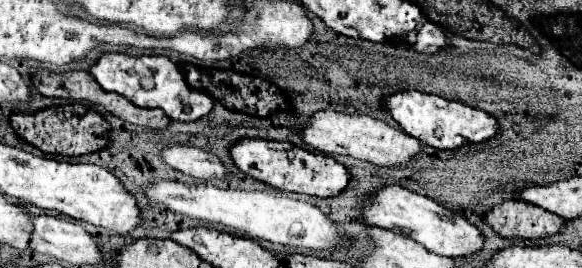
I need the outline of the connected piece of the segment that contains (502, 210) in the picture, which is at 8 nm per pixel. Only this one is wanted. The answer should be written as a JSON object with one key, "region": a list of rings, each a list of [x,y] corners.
{"region":[[[505,201],[495,205],[485,217],[485,223],[501,237],[537,239],[561,231],[563,219],[529,203]]]}

